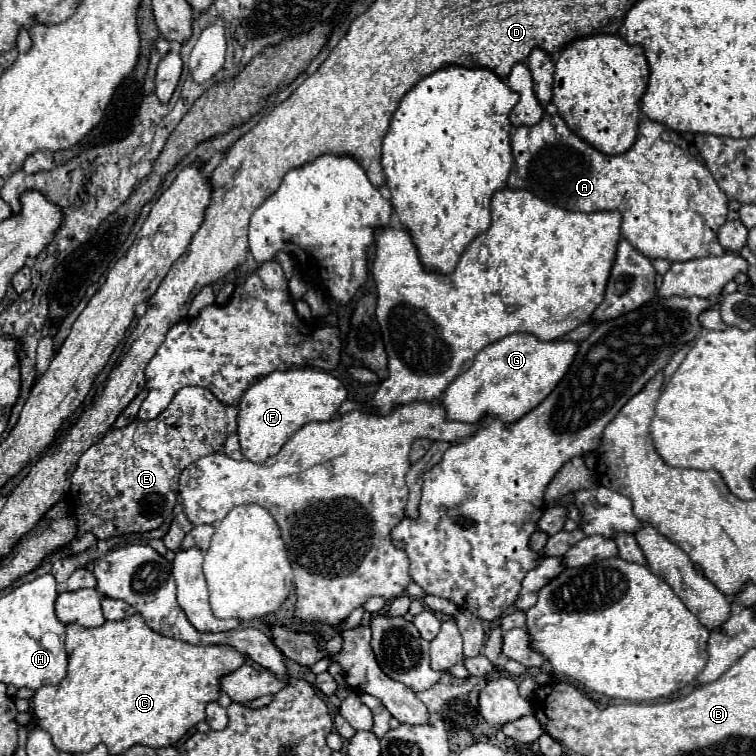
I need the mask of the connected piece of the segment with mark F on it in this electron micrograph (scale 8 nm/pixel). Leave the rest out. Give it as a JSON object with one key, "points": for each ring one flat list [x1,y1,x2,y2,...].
{"points":[[287,369,287,371,273,371,269,375,265,375,261,381,255,381,241,397,239,401,239,415,237,415,237,435,239,435,239,445,241,445,241,453,253,461,253,463,263,463,269,457,273,457,275,453,279,453,279,449,283,447,283,443,303,425,311,423,311,421,329,421,339,405,347,399,347,391,343,387,343,383,329,375,327,371,321,369]]}

